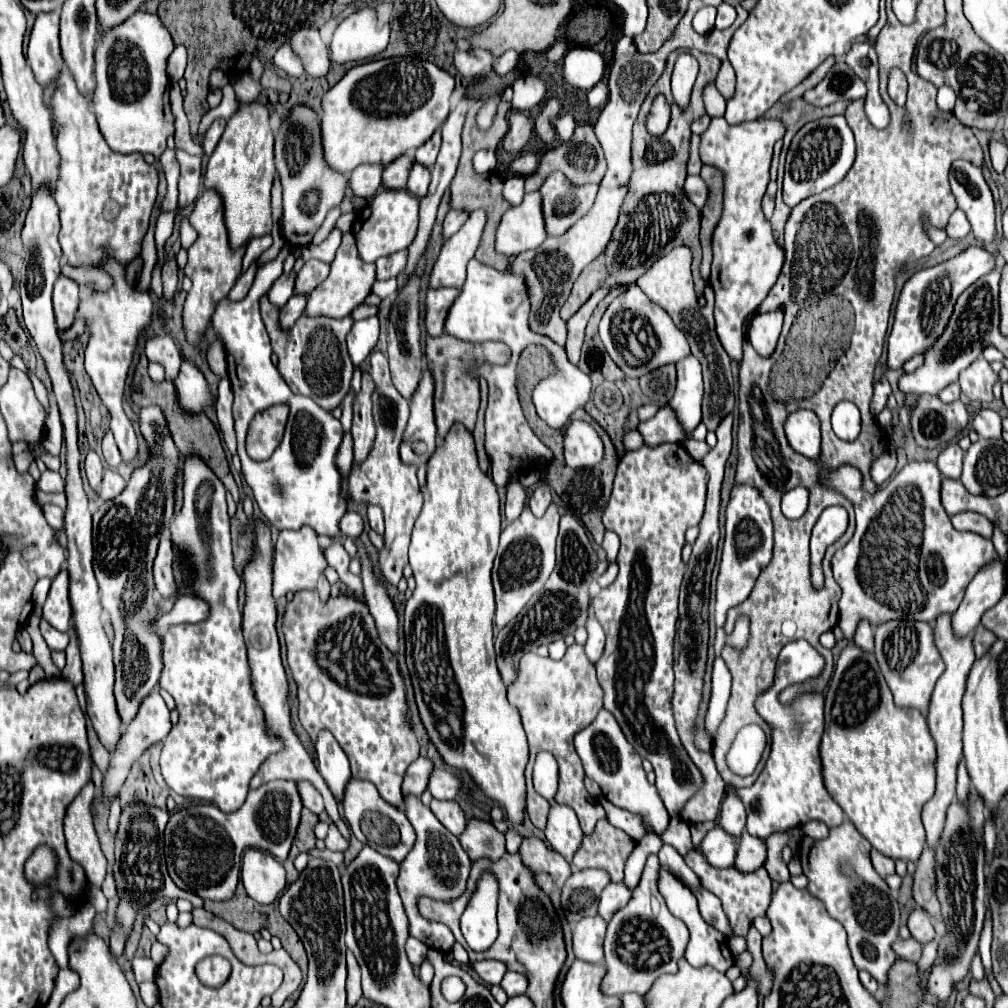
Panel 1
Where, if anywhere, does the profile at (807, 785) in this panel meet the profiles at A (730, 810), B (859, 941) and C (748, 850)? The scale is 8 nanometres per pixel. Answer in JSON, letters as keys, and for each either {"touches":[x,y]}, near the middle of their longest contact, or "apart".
{"A":{"touches":[744,806]},"B":{"touches":[837,825]},"C":{"touches":[754,835]}}

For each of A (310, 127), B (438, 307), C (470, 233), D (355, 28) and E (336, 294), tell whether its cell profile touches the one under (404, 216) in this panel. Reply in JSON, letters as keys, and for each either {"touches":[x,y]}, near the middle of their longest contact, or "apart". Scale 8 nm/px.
{"A":"apart","B":"apart","C":"apart","D":"apart","E":{"touches":[358,251]}}

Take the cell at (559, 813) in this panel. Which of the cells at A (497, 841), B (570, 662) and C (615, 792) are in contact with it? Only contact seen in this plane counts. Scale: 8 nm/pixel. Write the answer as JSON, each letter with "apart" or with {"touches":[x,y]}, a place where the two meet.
{"A":"apart","B":{"touches":[573,811]},"C":"apart"}

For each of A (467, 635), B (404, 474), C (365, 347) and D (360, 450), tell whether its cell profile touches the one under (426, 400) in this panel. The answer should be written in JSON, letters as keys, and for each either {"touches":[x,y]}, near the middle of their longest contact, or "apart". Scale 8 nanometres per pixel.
{"A":{"touches":[433,450]},"B":{"touches":[403,436]},"C":"apart","D":"apart"}

